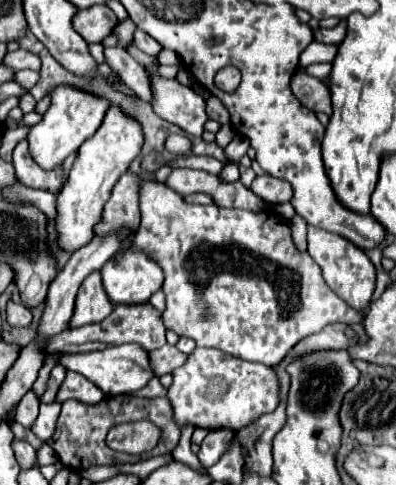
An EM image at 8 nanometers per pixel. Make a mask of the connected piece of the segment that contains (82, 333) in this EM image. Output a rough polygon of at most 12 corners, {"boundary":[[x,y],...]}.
{"boundary":[[113,308],[107,320],[65,330],[47,352],[89,352],[137,342],[165,346],[161,312]]}

